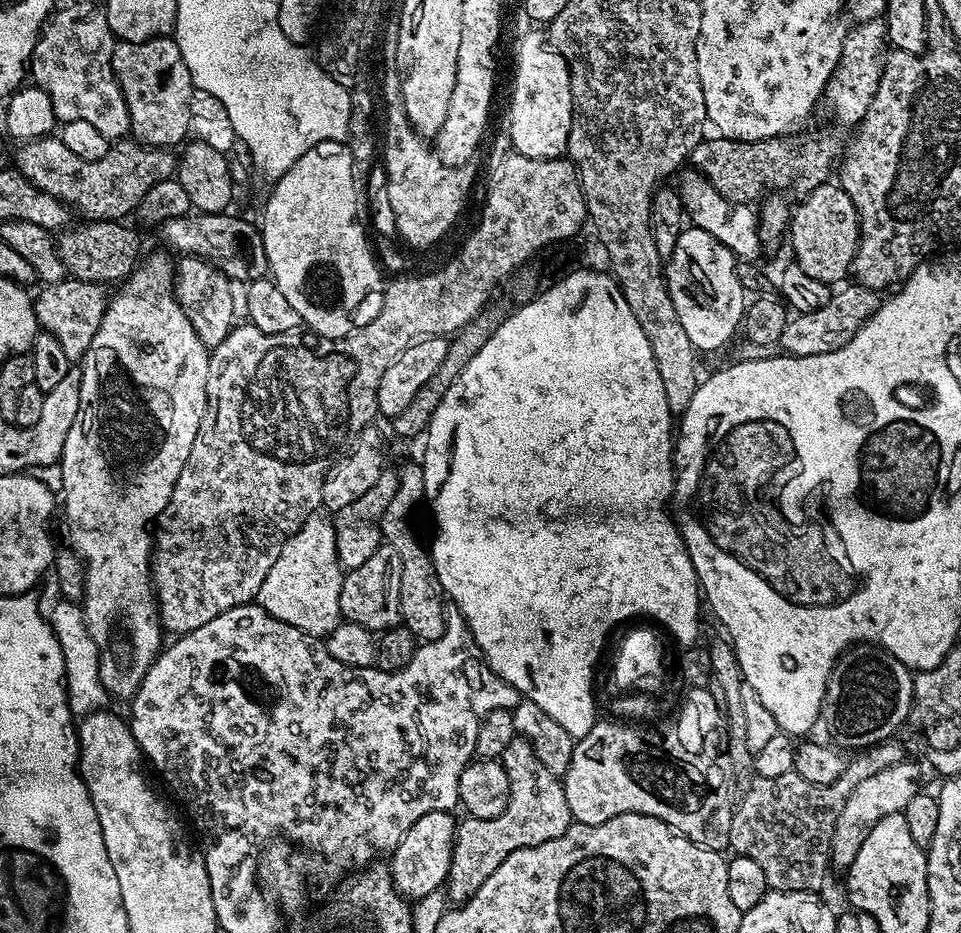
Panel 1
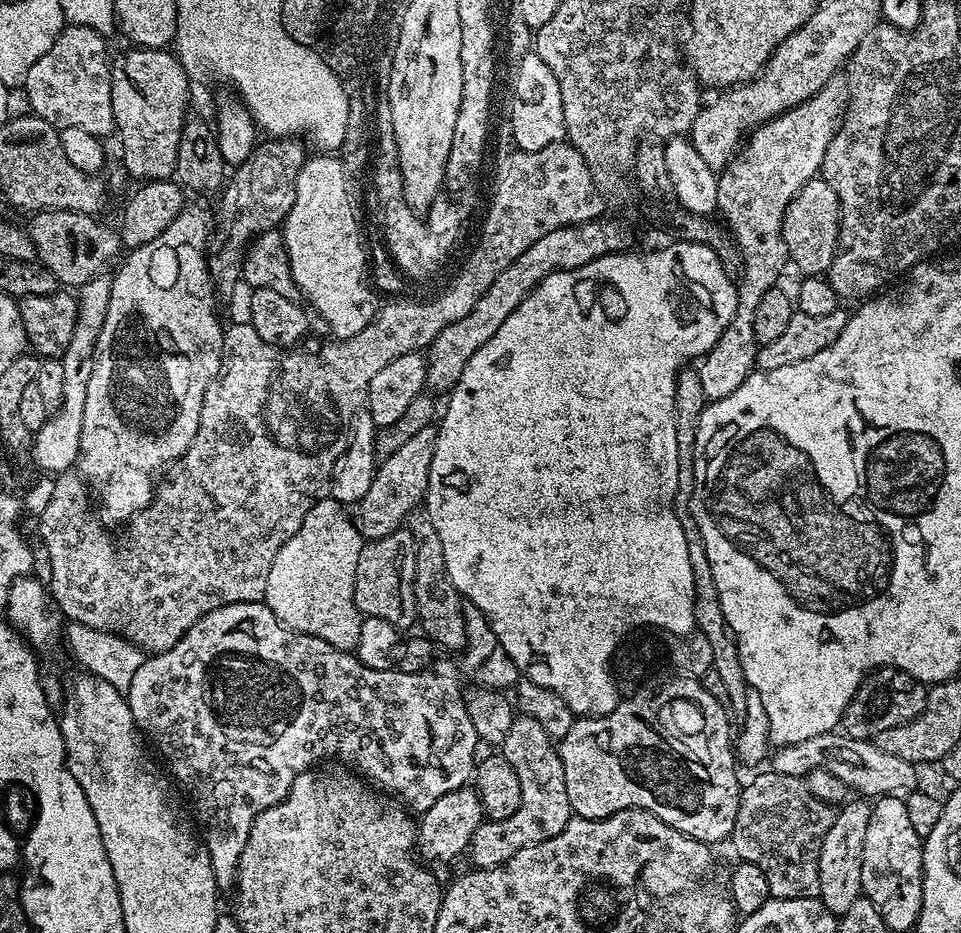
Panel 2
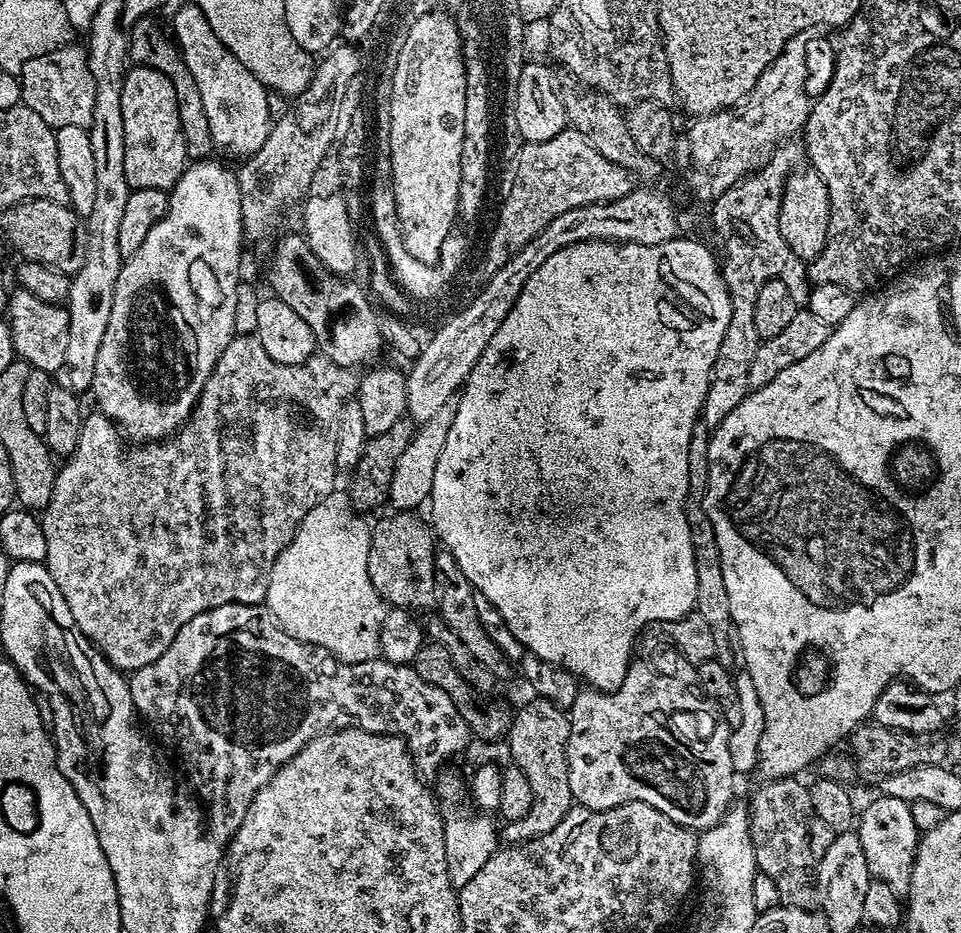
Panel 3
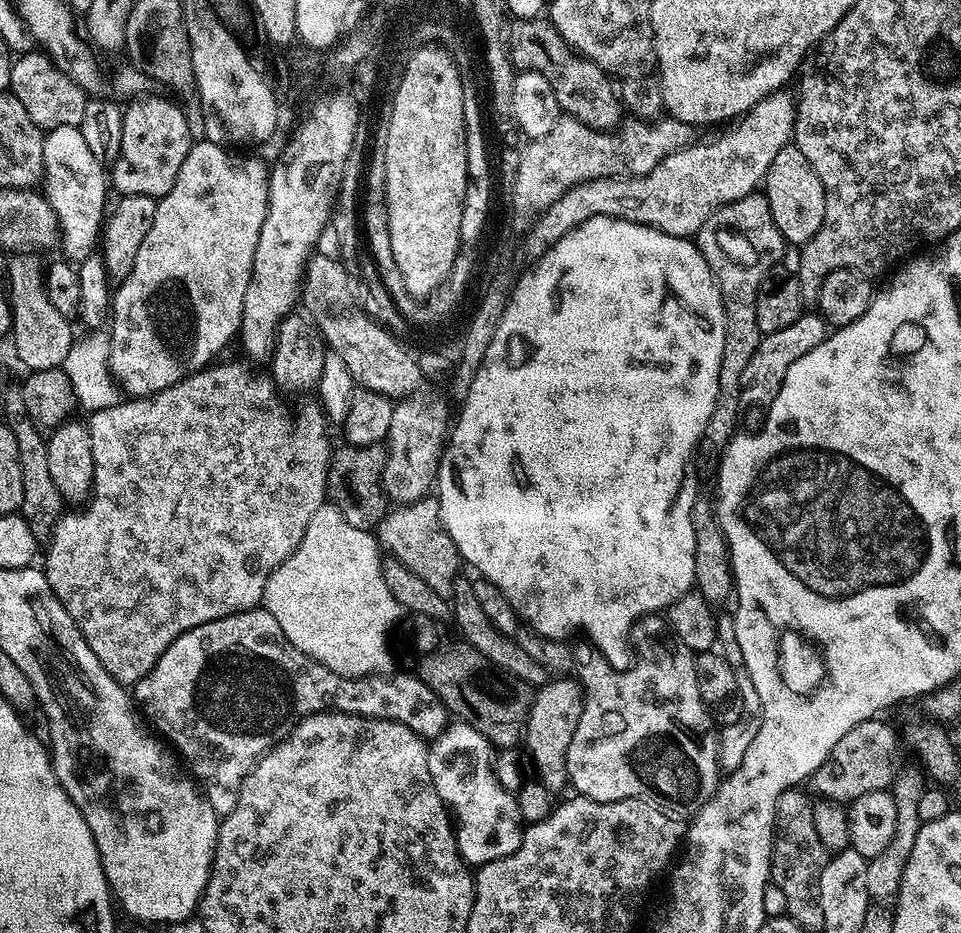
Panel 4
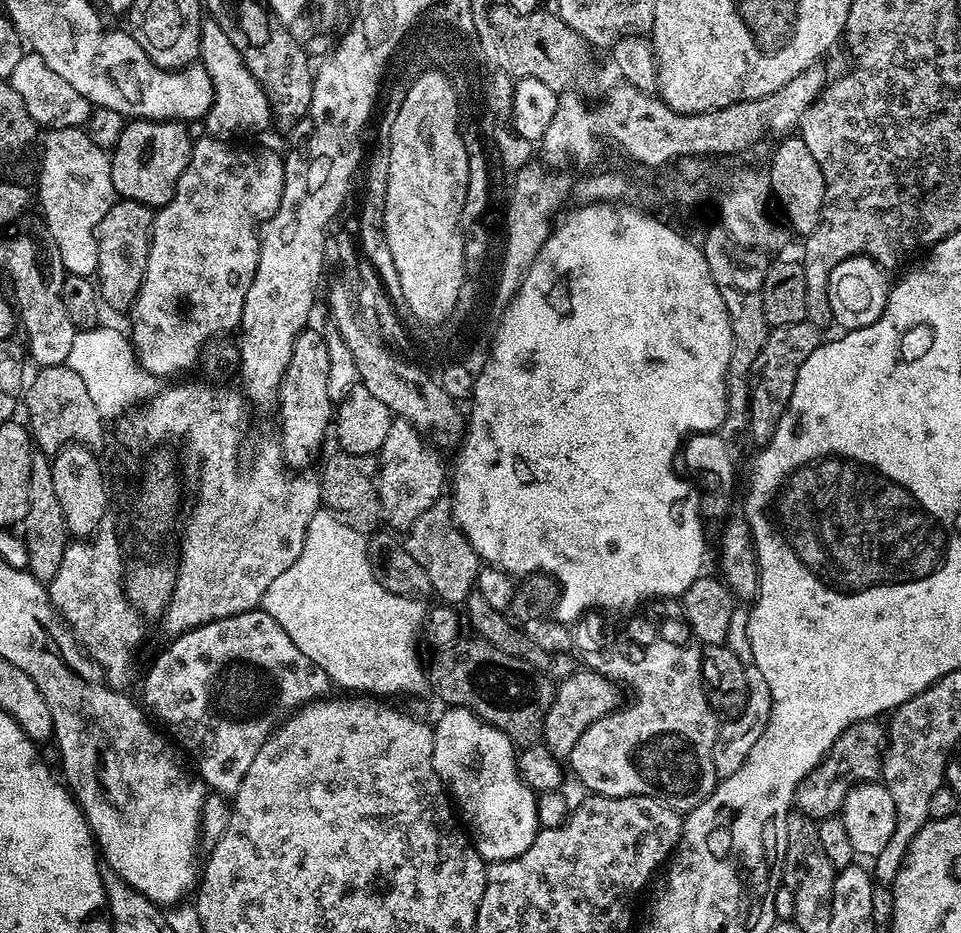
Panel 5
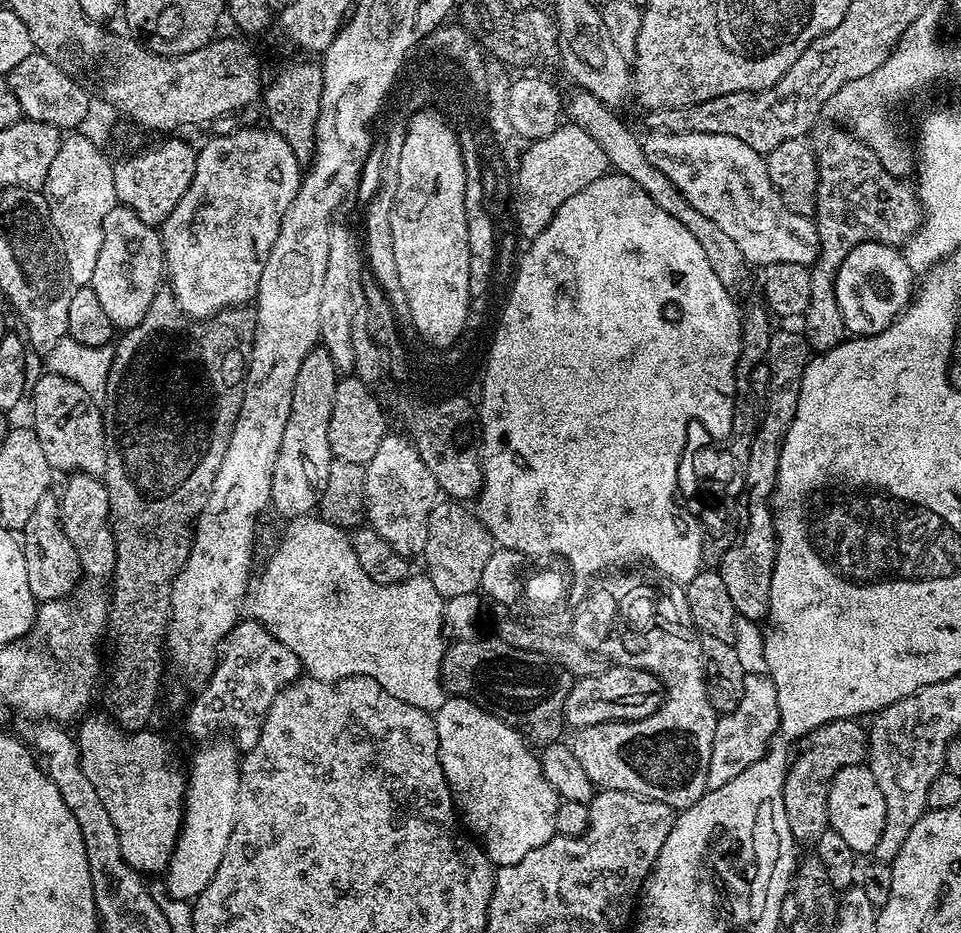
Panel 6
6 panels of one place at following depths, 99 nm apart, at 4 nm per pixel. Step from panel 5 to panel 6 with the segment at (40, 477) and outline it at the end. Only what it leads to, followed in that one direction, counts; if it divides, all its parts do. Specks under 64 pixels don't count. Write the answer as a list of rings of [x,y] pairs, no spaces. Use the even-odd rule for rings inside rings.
[[[55,495],[43,496],[34,514],[30,514],[30,522],[26,522],[22,533],[22,547],[26,558],[26,582],[30,582],[30,594],[37,602],[62,600],[77,591],[76,583],[82,580],[78,550],[74,550],[70,538],[66,538],[66,530],[62,530],[60,502]]]

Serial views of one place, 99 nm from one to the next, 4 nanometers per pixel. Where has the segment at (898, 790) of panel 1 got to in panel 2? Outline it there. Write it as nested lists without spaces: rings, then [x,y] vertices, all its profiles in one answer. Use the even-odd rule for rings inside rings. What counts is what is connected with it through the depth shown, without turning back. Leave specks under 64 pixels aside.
[[[852,798],[836,812],[830,830],[822,842],[818,858],[819,900],[837,914],[850,910],[850,905],[862,895],[862,862],[866,826],[870,826],[872,804],[864,798]],[[856,799],[856,800],[855,800]]]

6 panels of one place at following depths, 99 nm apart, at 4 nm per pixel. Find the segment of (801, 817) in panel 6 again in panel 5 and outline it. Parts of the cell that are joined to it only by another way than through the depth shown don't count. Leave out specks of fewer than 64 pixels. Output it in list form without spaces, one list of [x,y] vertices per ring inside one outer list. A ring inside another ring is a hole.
[[[879,719],[861,720],[852,724],[834,742],[832,749],[820,759],[820,765],[796,787],[795,807],[814,821],[821,821],[839,813],[844,798],[855,784],[876,782],[881,779],[880,764],[884,761],[886,728]]]

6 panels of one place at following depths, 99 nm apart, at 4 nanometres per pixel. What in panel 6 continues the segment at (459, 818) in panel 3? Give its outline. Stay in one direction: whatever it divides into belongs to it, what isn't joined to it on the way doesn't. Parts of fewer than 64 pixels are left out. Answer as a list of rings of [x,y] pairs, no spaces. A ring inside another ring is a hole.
[[[449,695],[443,706],[434,713],[434,719],[438,730],[438,754],[448,788],[452,791],[452,803],[462,817],[463,827],[478,838],[493,865],[522,862],[530,850],[546,846],[546,842],[557,835],[556,815],[561,799],[550,782],[546,782],[539,755],[531,752],[533,749],[529,741],[494,714],[485,712],[475,699],[467,696]]]

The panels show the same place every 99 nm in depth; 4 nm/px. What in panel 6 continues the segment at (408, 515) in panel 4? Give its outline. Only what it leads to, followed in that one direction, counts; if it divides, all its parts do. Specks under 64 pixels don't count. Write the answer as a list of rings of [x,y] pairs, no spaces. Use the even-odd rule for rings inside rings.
[[[448,498],[432,507],[428,519],[422,561],[428,567],[425,568],[426,575],[430,582],[434,582],[434,590],[438,590],[438,594],[445,598],[470,594],[480,588],[482,570],[494,547],[492,535],[480,521],[479,515],[468,508],[471,507]]]

